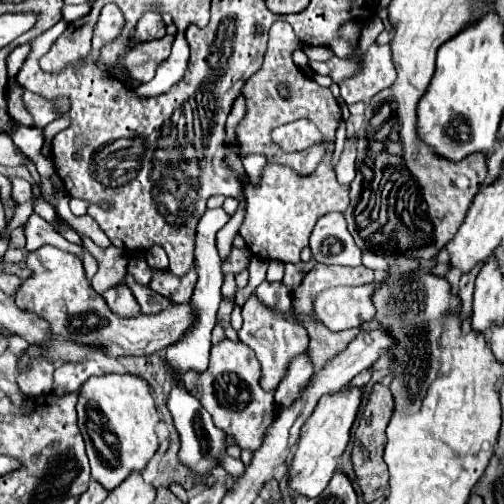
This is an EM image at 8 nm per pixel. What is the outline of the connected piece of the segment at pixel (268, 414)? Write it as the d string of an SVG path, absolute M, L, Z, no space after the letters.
M230 339L220 341L210 351L210 365L202 375L184 377L186 385L198 391L198 397L204 405L204 409L212 415L214 425L222 431L226 431L240 449L256 451L262 445L266 427L270 425L270 419L274 419L276 405L274 395L262 391L260 387L260 363L254 351L246 347L244 343L234 343Z

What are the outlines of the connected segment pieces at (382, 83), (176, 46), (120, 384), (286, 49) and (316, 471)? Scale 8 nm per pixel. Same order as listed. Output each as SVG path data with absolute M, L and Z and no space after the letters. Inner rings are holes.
M372 45L362 59L362 69L354 79L346 79L340 83L342 99L352 105L356 101L368 103L378 91L390 87L396 79L396 71L390 59L388 45Z
M178 31L172 43L172 53L170 57L158 67L156 75L152 81L134 87L134 93L142 99L146 97L158 97L166 91L170 91L170 87L174 87L174 83L178 83L188 67L188 59L190 59L190 47L186 41L184 31Z
M106 373L106 375L94 375L90 377L78 391L78 427L82 431L82 437L86 441L86 453L92 467L92 477L102 483L108 491L122 483L122 479L128 477L130 471L142 471L148 463L148 459L158 449L158 437L156 437L156 425L160 423L152 389L146 383L144 377L132 375L132 373Z
M276 21L270 29L270 41L264 53L262 67L242 87L242 95L246 99L246 115L236 125L236 141L240 147L240 157L246 157L248 153L260 153L266 157L268 163L284 163L300 175L310 175L318 167L320 159L326 155L326 147L336 141L336 131L342 123L342 111L330 89L320 87L314 79L310 79L304 71L296 67L296 63L292 61L292 53L299 48L300 41L294 37L294 29L284 21ZM278 85L288 87L288 97L282 97L278 93ZM296 119L312 121L324 135L324 143L296 153L284 153L276 145L272 145L270 129L292 123Z
M348 385L336 393L324 395L318 401L318 407L310 415L310 419L302 425L300 441L298 441L298 447L294 451L294 457L292 457L292 463L288 469L292 497L306 495L312 499L324 491L324 487L332 479L334 471L338 469L340 455L344 453L344 449L350 441L350 429L356 421L356 415L358 415L360 403L362 403L362 393L364 393L364 387Z

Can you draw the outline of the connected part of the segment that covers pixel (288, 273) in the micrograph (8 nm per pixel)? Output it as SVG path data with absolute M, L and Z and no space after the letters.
M312 258L307 262L298 264L286 263L284 269L283 283L290 289L295 290L301 283L301 279L308 271L314 268L317 261Z

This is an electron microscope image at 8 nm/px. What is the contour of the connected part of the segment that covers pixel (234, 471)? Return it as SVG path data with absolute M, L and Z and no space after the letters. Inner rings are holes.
M224 455L224 457L222 457L222 467L224 467L232 477L242 475L242 471L246 469L246 467L244 467L244 463L242 463L240 459L232 459L232 457L228 457L228 455Z

